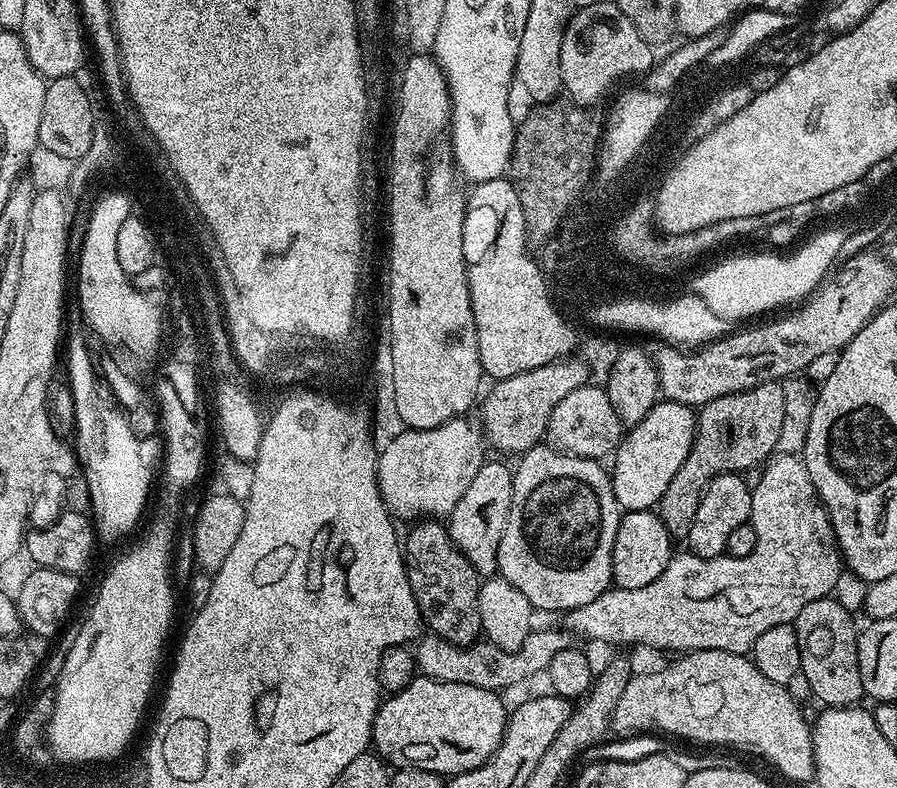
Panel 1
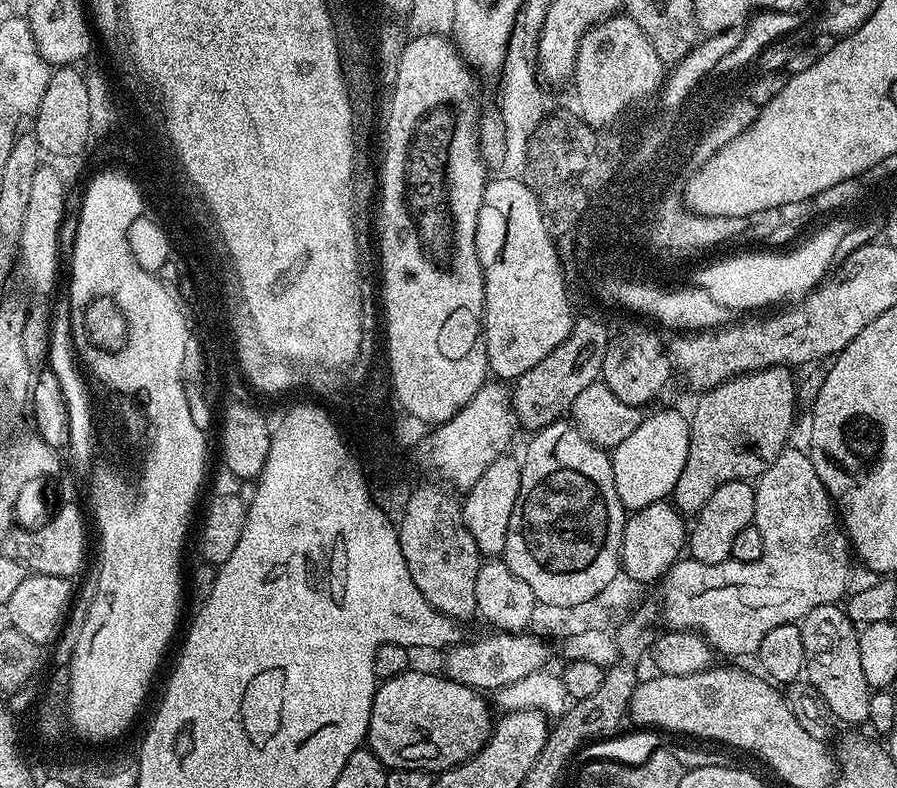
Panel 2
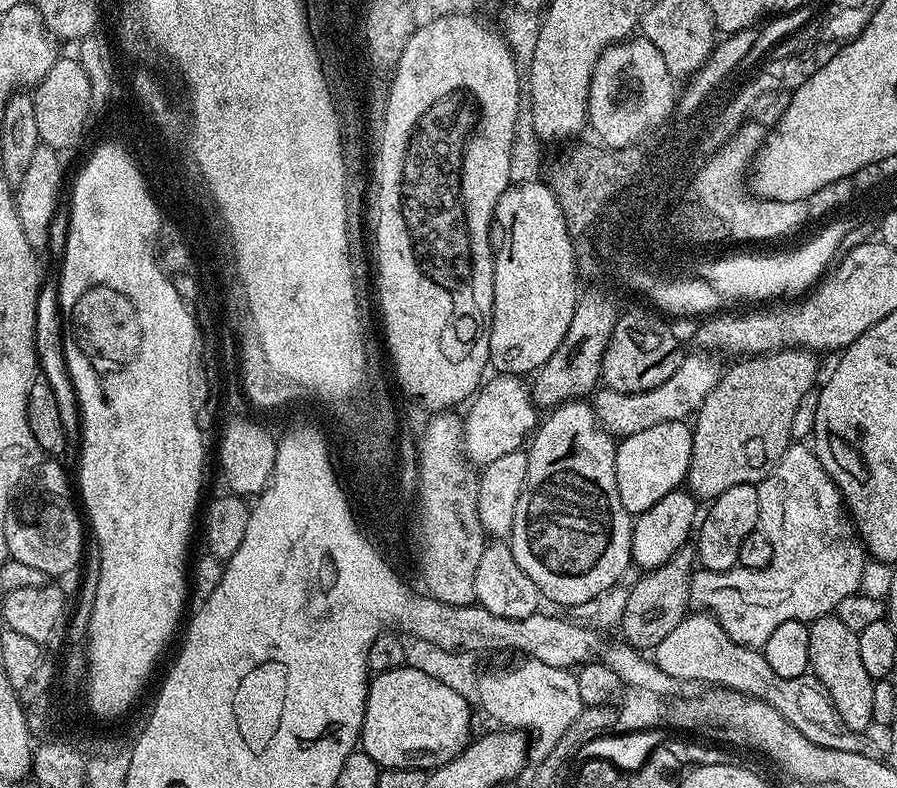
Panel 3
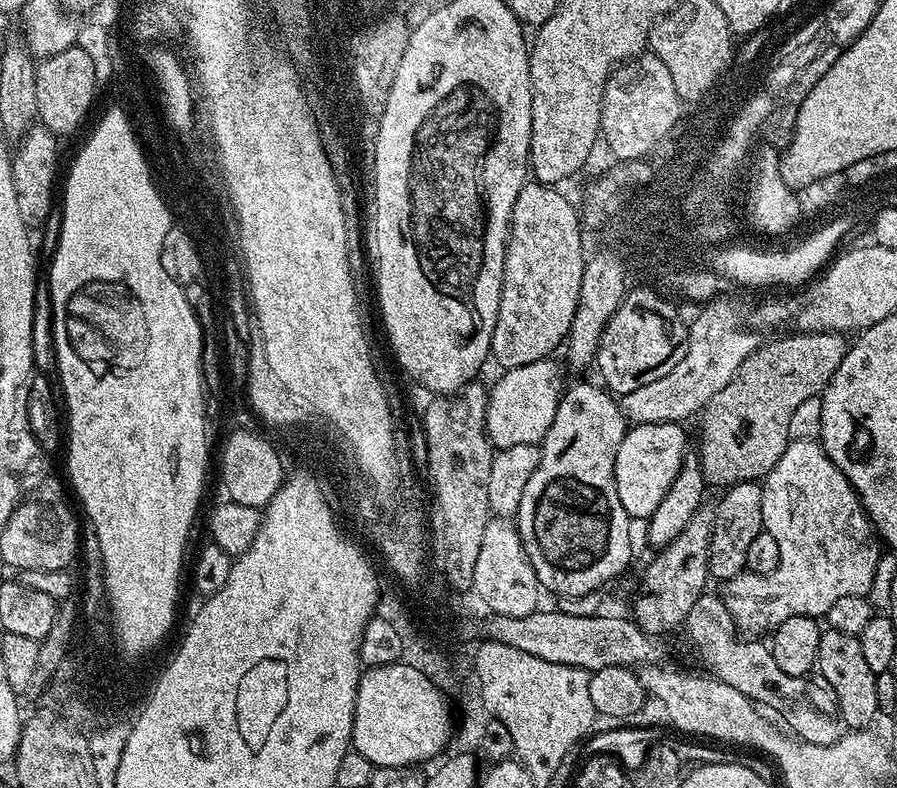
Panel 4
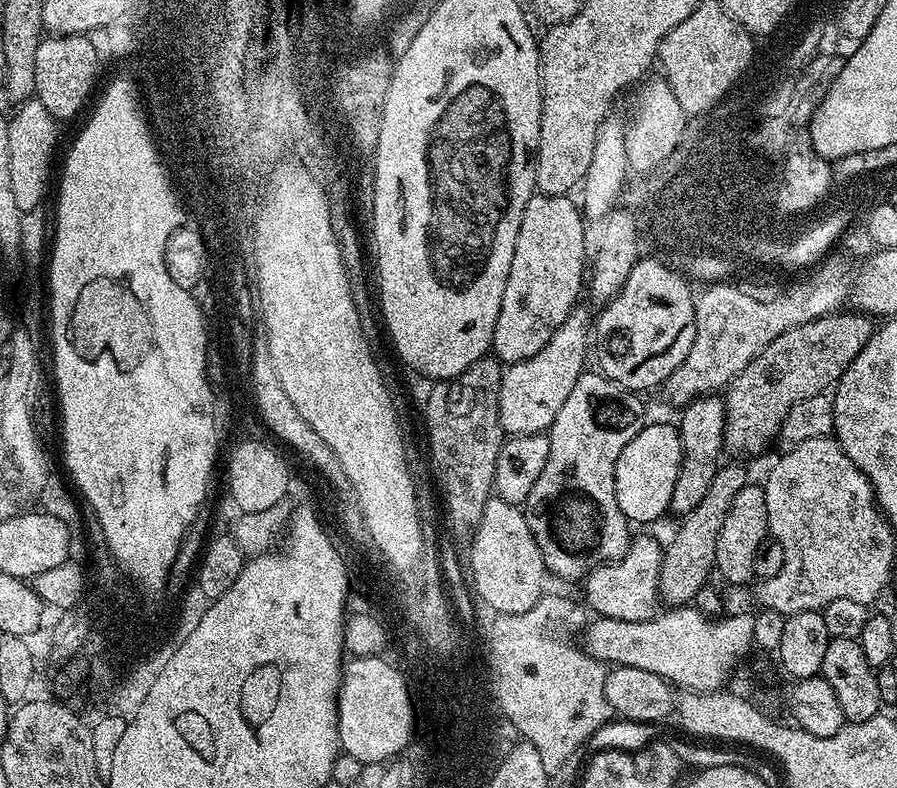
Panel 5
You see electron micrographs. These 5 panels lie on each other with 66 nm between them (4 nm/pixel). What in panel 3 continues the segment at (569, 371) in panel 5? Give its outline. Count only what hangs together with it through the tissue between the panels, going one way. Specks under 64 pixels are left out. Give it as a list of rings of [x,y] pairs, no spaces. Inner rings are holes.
[[[496,374],[493,377],[475,393],[474,399],[467,405],[468,416],[466,412],[463,417],[464,452],[476,466],[521,451],[538,427],[538,409],[532,400],[529,385],[519,376]]]

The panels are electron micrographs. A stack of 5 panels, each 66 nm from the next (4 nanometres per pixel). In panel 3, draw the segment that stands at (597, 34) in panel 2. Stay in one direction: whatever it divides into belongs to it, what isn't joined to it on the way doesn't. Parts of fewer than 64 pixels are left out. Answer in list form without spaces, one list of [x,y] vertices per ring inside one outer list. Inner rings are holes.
[[[642,34],[611,44],[602,50],[590,78],[588,124],[591,131],[599,130],[608,144],[622,145],[646,132],[649,125],[667,125],[677,111],[676,84],[654,42]]]

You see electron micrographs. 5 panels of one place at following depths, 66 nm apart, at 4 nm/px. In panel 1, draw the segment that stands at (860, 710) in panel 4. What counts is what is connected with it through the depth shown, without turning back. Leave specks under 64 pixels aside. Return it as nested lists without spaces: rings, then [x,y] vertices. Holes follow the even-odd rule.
[[[824,596],[810,602],[810,606],[802,606],[794,627],[798,634],[802,680],[808,683],[809,690],[821,700],[821,705],[832,708],[859,705],[864,696],[864,687],[862,674],[858,670],[858,624],[852,621],[851,614],[836,598]]]

